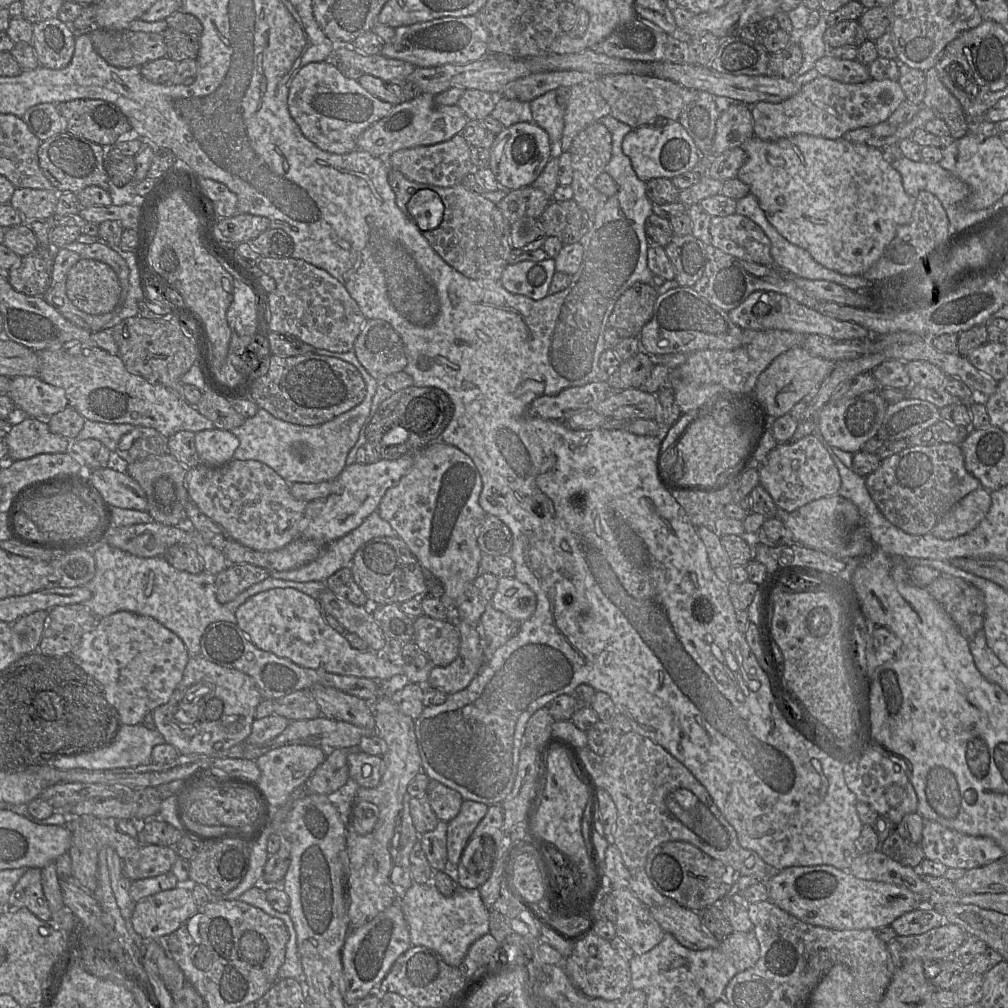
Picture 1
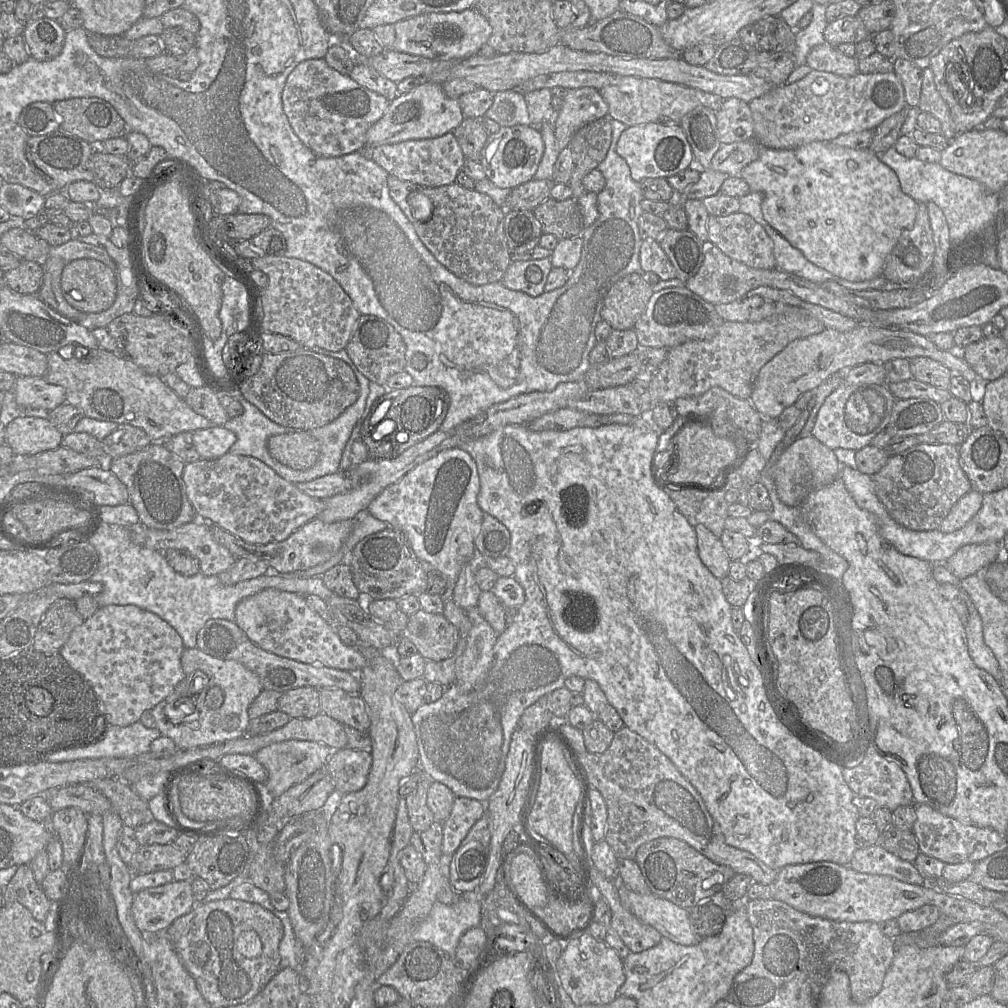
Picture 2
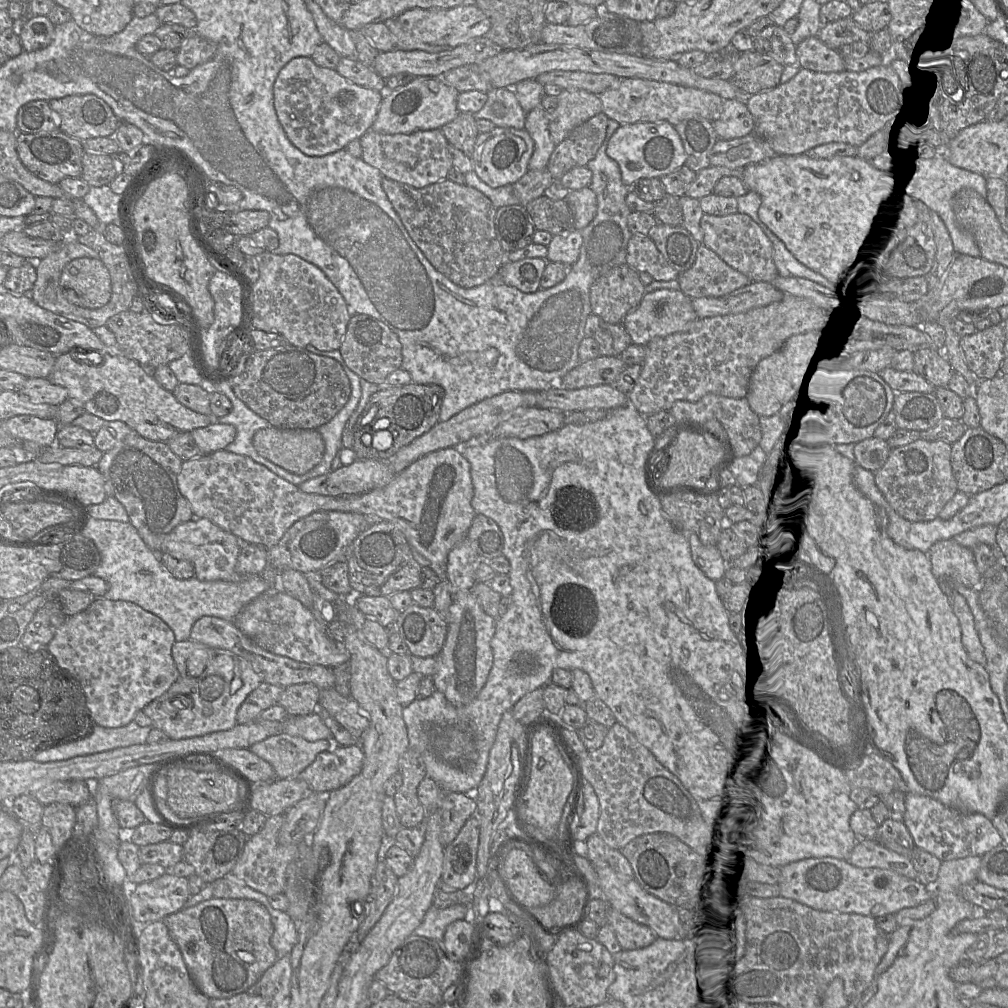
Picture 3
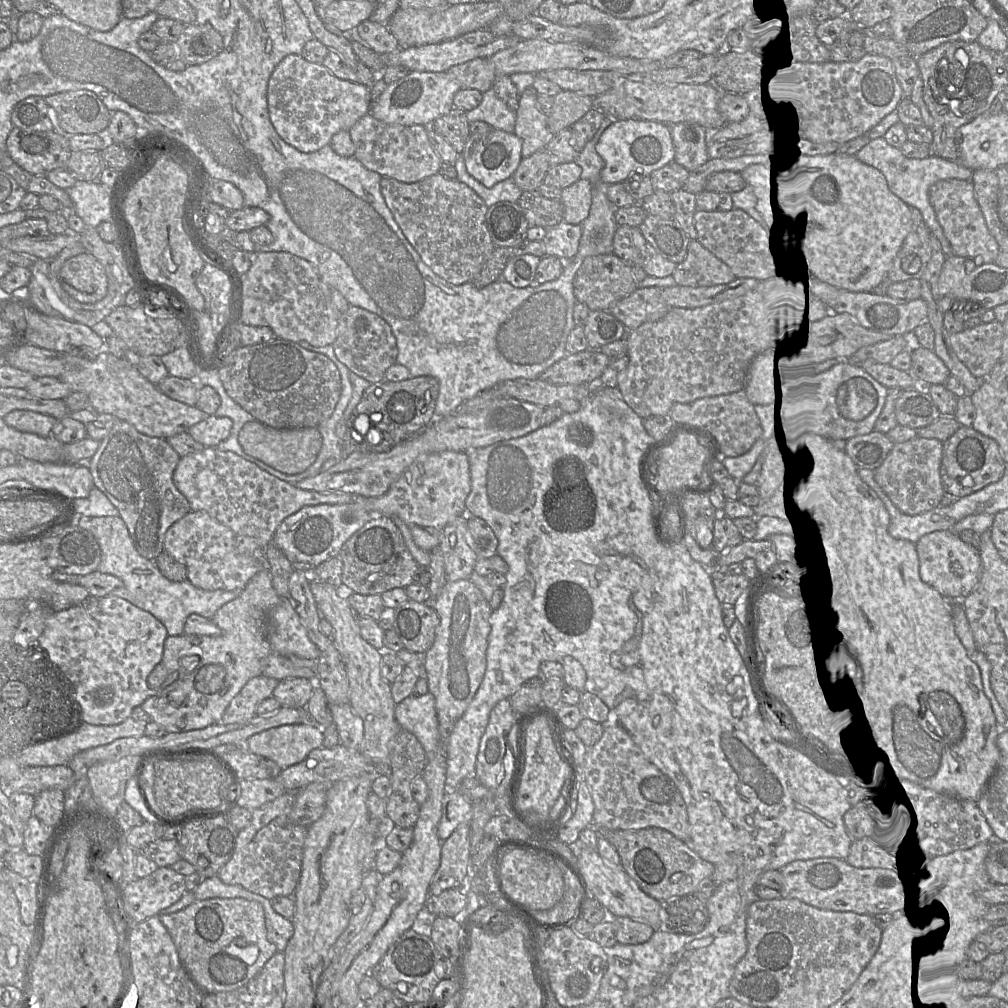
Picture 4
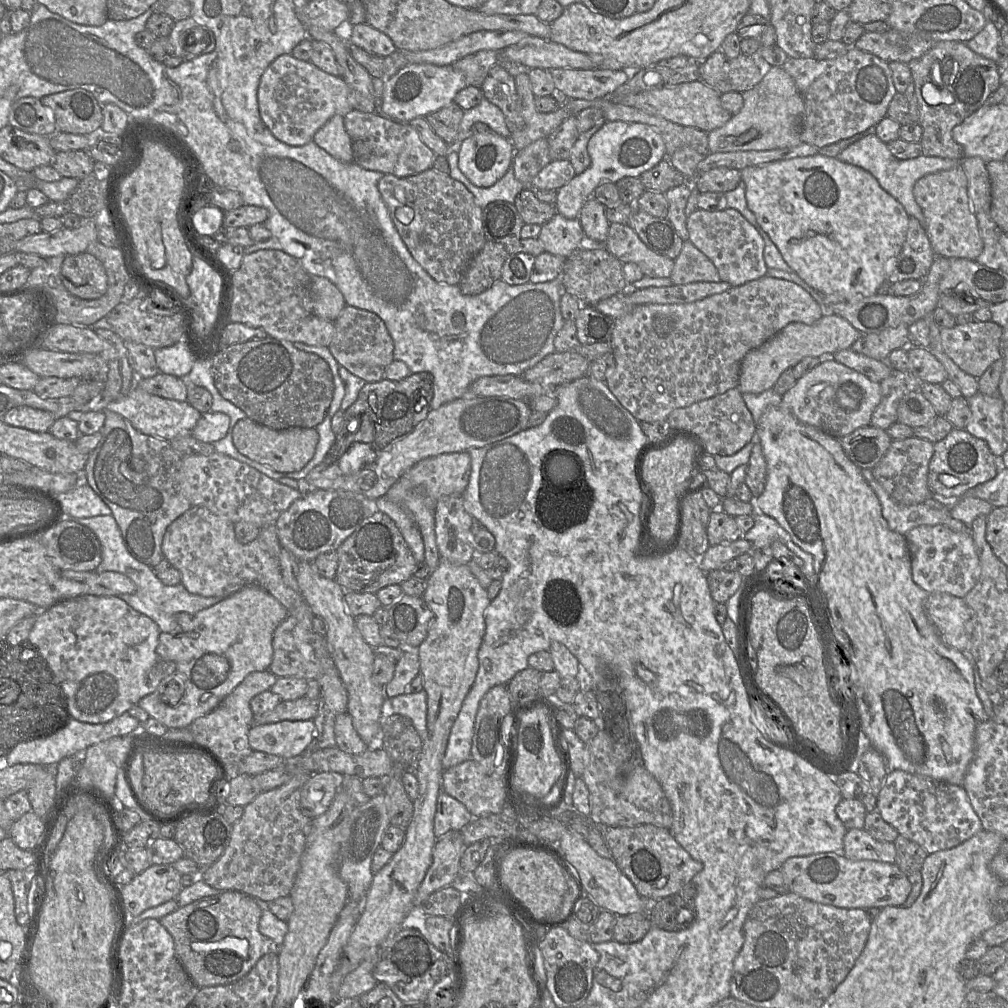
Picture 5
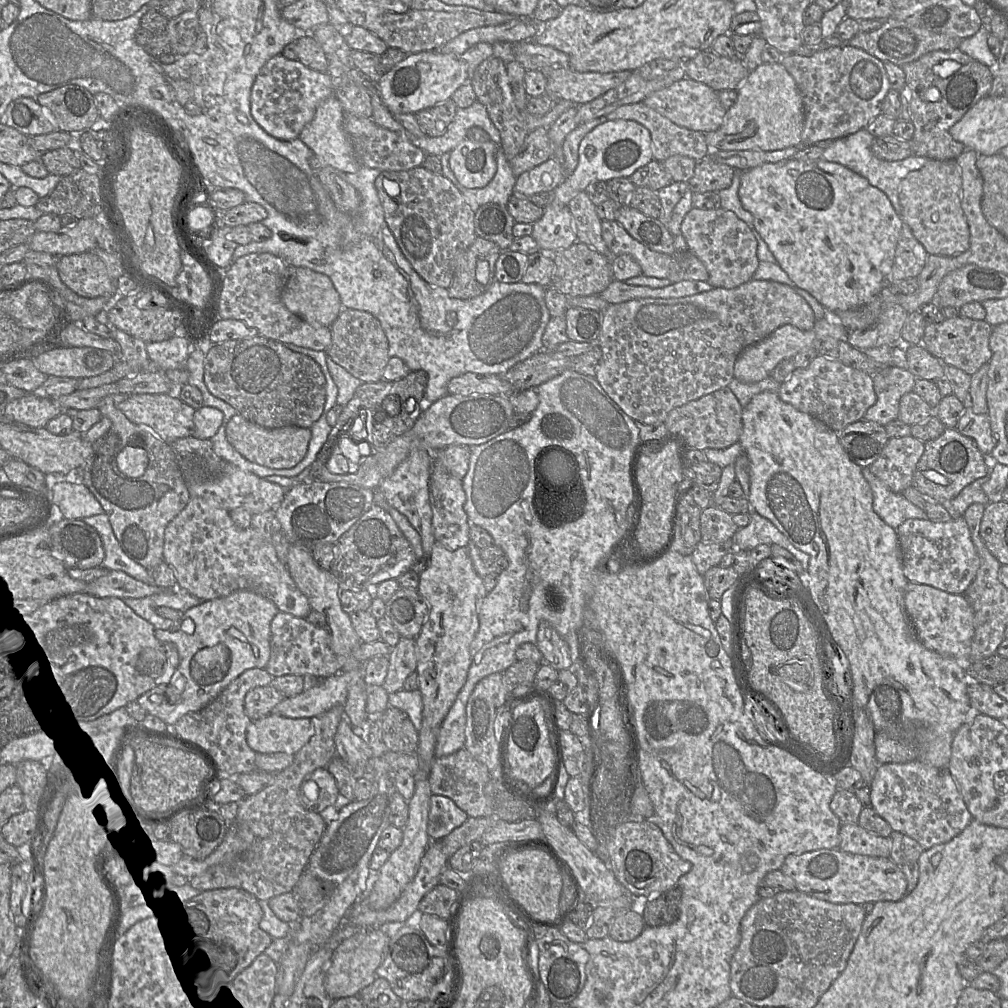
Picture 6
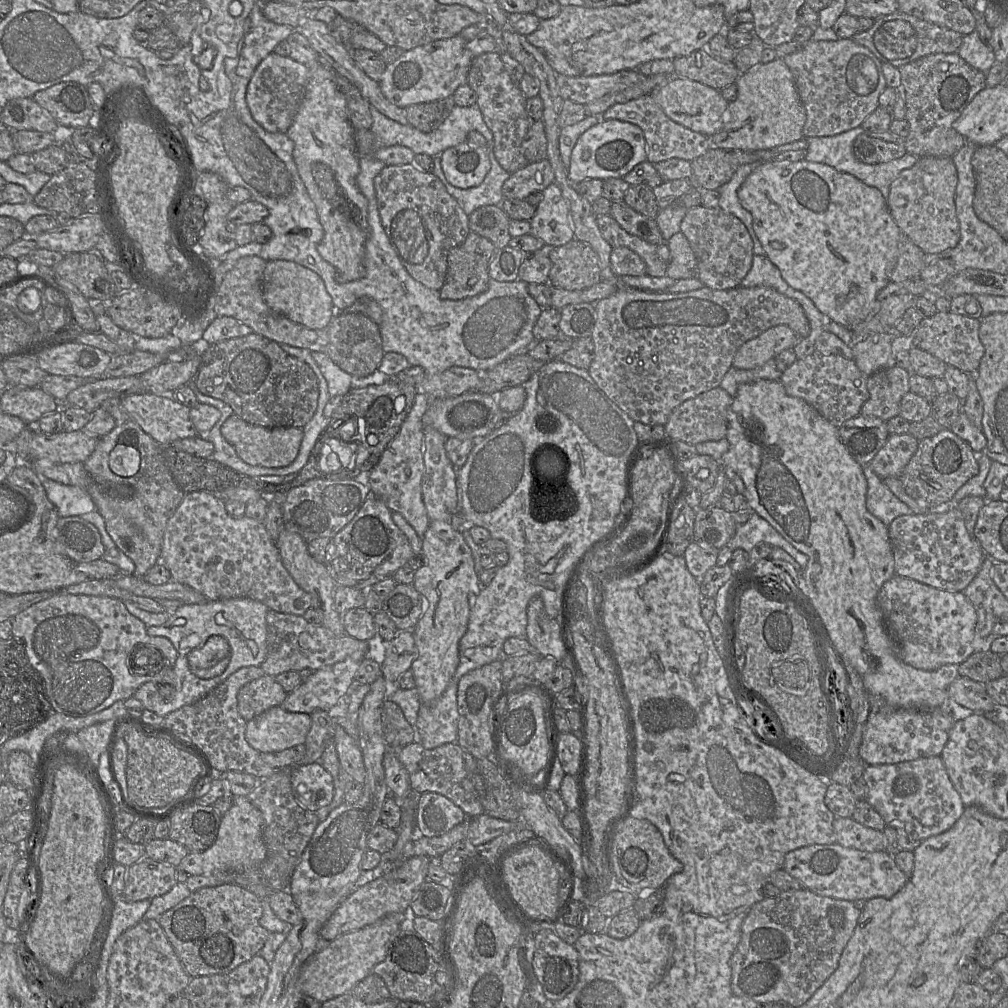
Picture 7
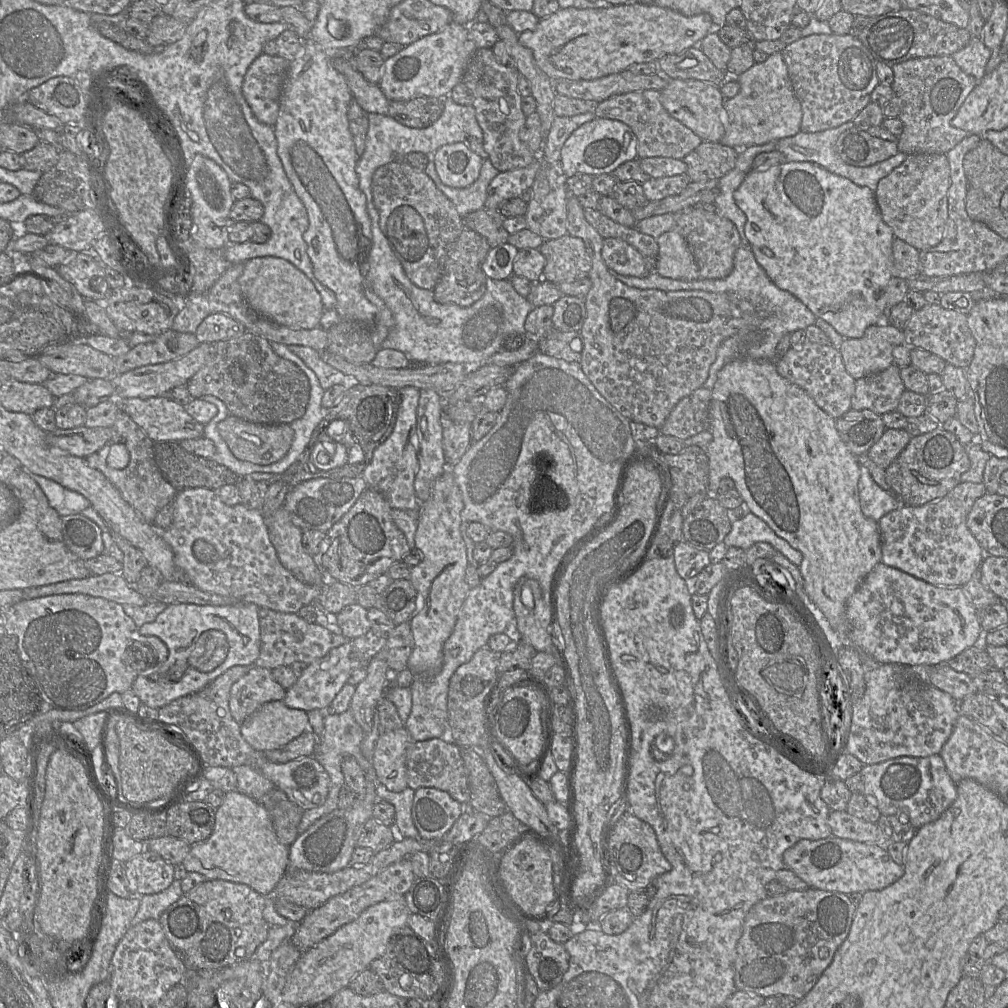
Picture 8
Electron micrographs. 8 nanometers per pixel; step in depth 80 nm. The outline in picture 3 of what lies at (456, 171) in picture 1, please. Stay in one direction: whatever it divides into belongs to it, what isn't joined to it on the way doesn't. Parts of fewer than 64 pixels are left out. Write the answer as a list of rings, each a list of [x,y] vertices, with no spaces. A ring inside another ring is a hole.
[[[369,129],[359,139],[362,159],[377,168],[383,177],[422,188],[447,179],[453,167],[449,143],[441,129],[419,130],[408,134],[381,134]]]

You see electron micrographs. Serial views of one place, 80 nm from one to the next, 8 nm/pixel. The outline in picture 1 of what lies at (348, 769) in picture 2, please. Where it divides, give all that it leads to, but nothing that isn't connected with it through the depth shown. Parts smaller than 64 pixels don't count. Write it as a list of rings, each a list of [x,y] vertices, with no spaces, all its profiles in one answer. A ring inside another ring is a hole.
[[[351,750],[347,757],[349,778],[360,788],[376,787],[381,780],[381,756],[373,756],[359,750]]]

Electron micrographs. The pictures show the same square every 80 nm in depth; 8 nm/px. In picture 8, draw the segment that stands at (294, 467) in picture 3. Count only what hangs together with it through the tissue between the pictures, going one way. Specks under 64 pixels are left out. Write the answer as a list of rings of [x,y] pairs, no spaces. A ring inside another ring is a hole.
[[[229,415],[218,424],[218,431],[236,458],[258,465],[269,465],[286,456],[294,440],[294,430],[289,424],[253,423]]]

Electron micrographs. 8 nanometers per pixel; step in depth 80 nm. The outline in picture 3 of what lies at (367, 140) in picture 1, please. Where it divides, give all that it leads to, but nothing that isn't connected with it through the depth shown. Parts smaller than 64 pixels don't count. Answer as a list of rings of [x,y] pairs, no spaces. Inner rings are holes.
[[[418,76],[403,87],[384,92],[371,129],[381,134],[408,134],[419,130],[441,129],[459,113],[458,94],[441,76]]]

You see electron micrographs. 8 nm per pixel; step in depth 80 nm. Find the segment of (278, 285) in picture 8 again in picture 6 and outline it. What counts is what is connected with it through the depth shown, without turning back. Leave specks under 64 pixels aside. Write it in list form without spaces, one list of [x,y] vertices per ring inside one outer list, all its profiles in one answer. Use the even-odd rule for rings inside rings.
[[[290,267],[281,299],[289,311],[312,325],[330,327],[342,311],[331,279],[306,267]]]

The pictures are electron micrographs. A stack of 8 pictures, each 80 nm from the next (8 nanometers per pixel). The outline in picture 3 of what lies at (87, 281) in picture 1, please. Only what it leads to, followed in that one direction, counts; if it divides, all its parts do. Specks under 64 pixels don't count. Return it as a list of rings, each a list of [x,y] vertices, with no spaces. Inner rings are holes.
[[[99,258],[70,261],[61,272],[59,286],[70,303],[84,308],[100,308],[111,298],[110,274]]]

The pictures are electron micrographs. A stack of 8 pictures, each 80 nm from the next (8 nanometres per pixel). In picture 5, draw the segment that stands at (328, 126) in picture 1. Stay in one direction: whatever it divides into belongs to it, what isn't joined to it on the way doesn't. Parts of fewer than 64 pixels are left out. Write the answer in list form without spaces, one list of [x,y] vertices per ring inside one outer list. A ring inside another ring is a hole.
[[[291,54],[278,56],[262,74],[257,102],[265,126],[280,141],[291,146],[312,142],[316,132],[334,115],[343,117],[354,110],[349,103],[350,89],[340,76],[334,76]]]

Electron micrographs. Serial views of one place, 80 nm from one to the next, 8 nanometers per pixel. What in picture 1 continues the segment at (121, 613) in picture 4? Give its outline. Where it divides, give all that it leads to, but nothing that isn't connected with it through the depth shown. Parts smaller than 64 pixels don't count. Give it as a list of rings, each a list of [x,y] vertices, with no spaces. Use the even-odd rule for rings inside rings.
[[[118,611],[98,618],[95,628],[82,636],[69,656],[102,685],[105,698],[117,710],[121,725],[140,724],[148,713],[165,704],[180,683],[190,658],[178,635],[150,616],[128,611]]]

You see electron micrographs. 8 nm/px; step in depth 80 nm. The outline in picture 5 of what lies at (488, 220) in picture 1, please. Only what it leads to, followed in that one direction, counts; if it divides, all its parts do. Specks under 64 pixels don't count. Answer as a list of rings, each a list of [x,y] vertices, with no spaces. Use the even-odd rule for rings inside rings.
[[[433,169],[403,178],[384,174],[378,182],[378,189],[413,258],[437,282],[458,285],[472,259],[487,242],[482,226],[482,208],[476,205],[472,193],[461,182]]]

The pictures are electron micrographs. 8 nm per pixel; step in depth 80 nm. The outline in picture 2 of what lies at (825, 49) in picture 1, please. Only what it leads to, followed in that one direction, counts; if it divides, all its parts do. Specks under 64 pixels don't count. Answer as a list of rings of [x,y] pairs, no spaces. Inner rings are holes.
[[[814,3],[810,10],[811,22],[795,34],[795,50],[793,53],[795,67],[806,63],[806,57],[814,47],[826,43],[824,39],[824,30],[828,24],[826,6]]]

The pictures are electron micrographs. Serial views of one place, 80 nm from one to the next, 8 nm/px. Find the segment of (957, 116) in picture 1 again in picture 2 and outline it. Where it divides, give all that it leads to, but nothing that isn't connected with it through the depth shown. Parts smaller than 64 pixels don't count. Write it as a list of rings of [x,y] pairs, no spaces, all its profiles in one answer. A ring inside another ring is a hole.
[[[929,67],[922,70],[921,95],[917,109],[936,117],[942,126],[941,134],[949,141],[960,134],[956,130],[946,101],[936,88],[934,74]]]

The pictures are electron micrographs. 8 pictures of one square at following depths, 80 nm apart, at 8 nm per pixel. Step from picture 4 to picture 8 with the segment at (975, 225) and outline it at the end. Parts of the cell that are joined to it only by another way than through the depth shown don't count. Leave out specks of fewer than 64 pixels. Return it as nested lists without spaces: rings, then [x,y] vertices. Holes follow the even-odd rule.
[[[910,154],[901,165],[878,182],[874,194],[882,219],[892,229],[894,236],[921,251],[937,246],[943,239],[948,219],[950,184],[950,166],[946,154]]]

